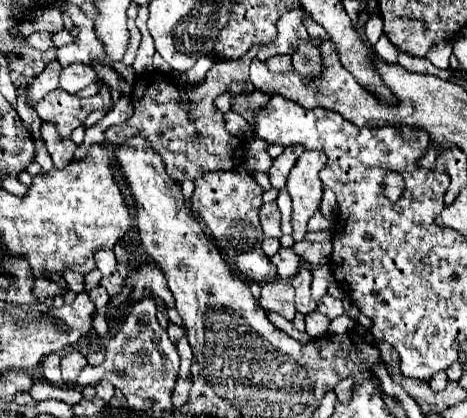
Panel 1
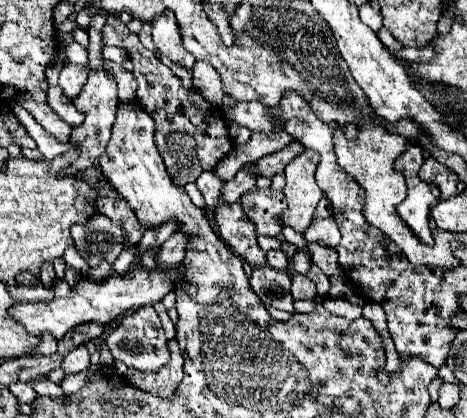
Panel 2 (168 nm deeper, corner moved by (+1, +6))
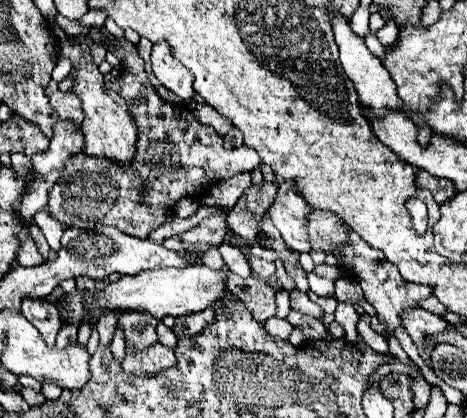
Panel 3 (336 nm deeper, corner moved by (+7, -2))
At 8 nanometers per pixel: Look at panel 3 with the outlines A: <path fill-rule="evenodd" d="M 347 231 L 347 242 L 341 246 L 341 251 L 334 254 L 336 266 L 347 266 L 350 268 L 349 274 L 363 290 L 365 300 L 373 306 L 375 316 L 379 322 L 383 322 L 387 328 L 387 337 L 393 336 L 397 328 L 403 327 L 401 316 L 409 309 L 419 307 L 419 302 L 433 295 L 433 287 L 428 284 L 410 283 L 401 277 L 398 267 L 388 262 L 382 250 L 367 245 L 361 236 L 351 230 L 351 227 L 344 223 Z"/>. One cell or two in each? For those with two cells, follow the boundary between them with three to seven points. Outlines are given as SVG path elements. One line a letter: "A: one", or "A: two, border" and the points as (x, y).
A: one

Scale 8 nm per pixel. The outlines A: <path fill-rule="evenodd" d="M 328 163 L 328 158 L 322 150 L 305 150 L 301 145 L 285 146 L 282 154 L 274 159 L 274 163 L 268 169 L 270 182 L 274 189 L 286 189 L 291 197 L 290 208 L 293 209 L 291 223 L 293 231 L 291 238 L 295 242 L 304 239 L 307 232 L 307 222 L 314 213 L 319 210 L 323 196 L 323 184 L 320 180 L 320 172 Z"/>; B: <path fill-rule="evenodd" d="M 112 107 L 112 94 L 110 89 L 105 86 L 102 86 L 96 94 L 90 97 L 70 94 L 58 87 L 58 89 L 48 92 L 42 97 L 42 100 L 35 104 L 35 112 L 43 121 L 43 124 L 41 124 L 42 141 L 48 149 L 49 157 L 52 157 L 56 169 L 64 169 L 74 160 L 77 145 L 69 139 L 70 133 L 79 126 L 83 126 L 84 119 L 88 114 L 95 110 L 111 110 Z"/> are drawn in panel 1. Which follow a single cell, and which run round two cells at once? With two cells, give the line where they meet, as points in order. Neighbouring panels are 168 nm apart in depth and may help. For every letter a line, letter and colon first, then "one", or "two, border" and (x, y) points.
A: two, border (305, 150), (289, 170), (285, 188)
B: two, border (43, 123), (51, 123), (62, 137), (68, 138)

